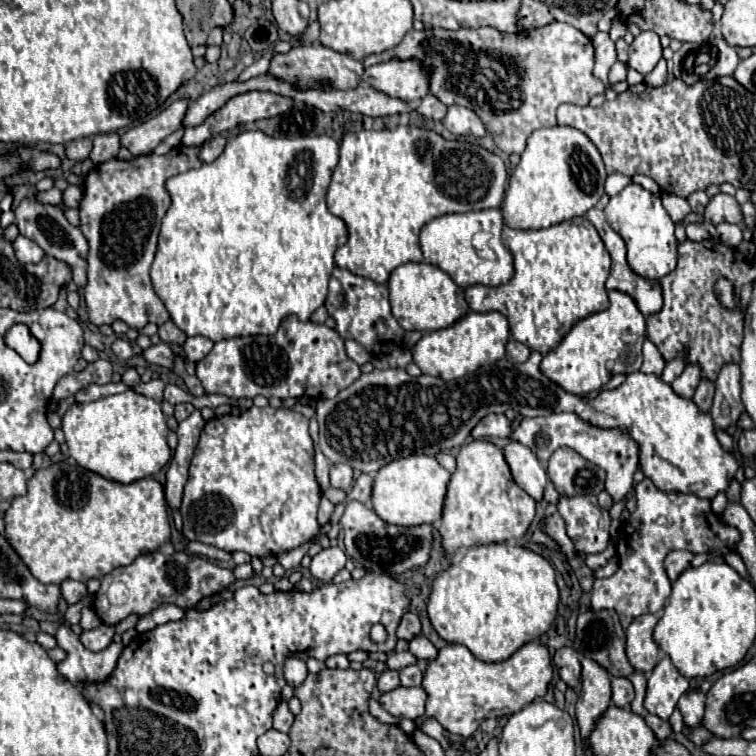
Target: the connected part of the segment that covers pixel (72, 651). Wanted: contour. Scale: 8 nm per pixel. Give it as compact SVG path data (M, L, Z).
M61 624L57 628L55 640L67 652L67 658L57 664L57 672L73 684L107 680L123 650L123 642L119 640L111 642L105 650L99 650L99 652L85 650L77 634L69 628L69 624Z

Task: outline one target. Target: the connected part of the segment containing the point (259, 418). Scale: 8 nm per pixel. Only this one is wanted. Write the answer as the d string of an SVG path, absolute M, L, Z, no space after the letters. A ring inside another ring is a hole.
M251 406L243 414L227 414L213 418L205 424L195 454L191 458L189 480L183 492L181 516L187 540L211 544L225 552L247 552L261 558L289 552L303 542L313 540L317 534L327 534L331 522L321 526L317 522L317 504L321 498L319 484L315 480L313 454L315 446L309 436L309 420L289 408L257 408Z

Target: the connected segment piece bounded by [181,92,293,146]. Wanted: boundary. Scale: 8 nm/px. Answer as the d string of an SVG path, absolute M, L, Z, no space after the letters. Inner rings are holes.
M245 92L229 98L225 106L215 110L201 126L187 128L183 134L185 146L201 146L215 134L221 134L225 130L233 130L239 124L255 122L261 118L271 118L287 112L293 106L293 102L285 96L273 94L273 92Z

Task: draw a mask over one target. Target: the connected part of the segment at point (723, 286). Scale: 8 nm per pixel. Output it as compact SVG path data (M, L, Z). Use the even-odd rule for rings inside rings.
M721 278L715 286L715 292L717 292L717 298L721 300L723 306L727 306L727 308L735 306L735 292L733 292L733 284L729 280Z

